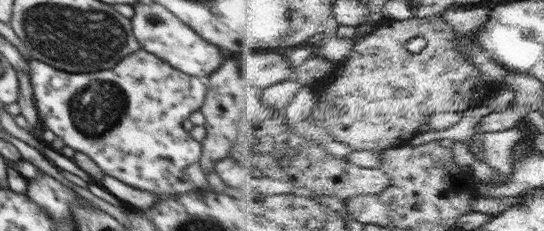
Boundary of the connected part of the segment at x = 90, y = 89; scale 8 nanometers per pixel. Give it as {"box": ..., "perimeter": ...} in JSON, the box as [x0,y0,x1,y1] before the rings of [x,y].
{"box":[29,50,207,198],"perimeter":[[[140,50],[124,57],[114,69],[104,69],[98,73],[68,73],[32,59],[29,62],[29,78],[38,116],[46,130],[54,132],[75,152],[93,159],[106,176],[114,177],[134,189],[166,198],[192,189],[190,182],[184,178],[184,172],[200,161],[202,145],[192,139],[182,124],[204,105],[207,92],[205,80],[186,75],[153,53]]]}

